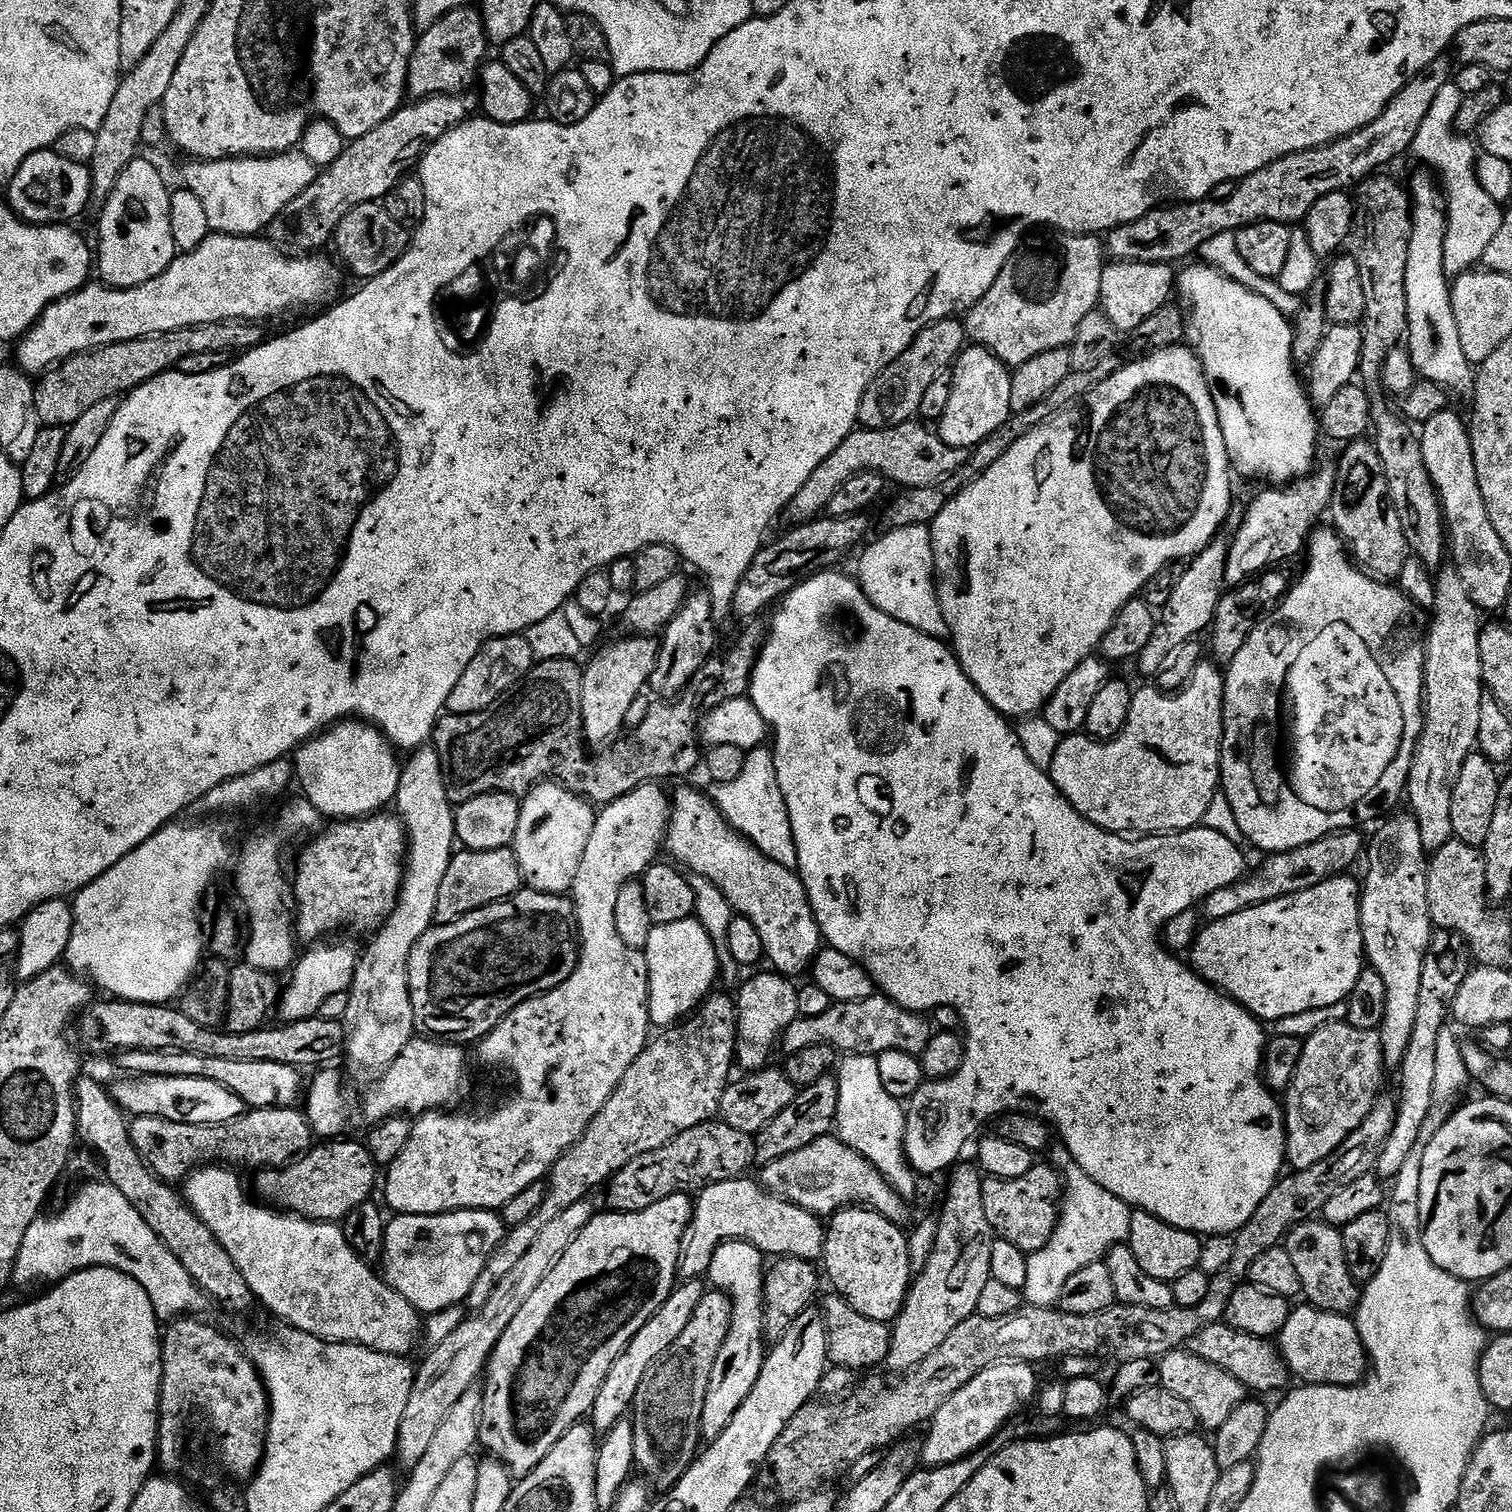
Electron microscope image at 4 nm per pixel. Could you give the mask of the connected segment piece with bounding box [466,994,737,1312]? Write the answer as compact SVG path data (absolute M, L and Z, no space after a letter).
M709 995L708 999L700 1005L698 1011L689 1015L683 1022L661 1031L657 1040L656 1037L649 1039L642 1054L638 1054L638 1058L630 1066L630 1070L626 1070L622 1082L618 1082L618 1086L614 1090L614 1094L610 1094L606 1106L602 1106L602 1110L598 1110L598 1114L592 1119L580 1141L573 1148L565 1150L556 1159L556 1163L552 1165L552 1170L546 1177L547 1192L544 1201L538 1206L537 1212L521 1225L507 1229L504 1241L493 1250L482 1274L478 1274L478 1279L474 1282L474 1290L470 1290L466 1301L467 1307L472 1312L482 1310L482 1306L486 1306L486 1302L490 1302L490 1294L494 1294L494 1290L502 1282L502 1278L506 1278L506 1274L510 1274L510 1270L514 1270L514 1266L526 1254L526 1250L530 1250L530 1246L534 1246L534 1238L538 1238L542 1226L547 1226L551 1220L558 1218L558 1214L562 1214L567 1208L574 1206L574 1202L591 1197L592 1191L599 1184L600 1187L607 1185L612 1175L618 1170L622 1170L622 1166L626 1166L626 1162L634 1162L634 1158L638 1158L650 1150L658 1150L662 1146L666 1146L674 1137L682 1134L682 1130L690 1130L690 1126L705 1124L719 1113L720 1099L730 1083L728 1075L731 1074L732 1068L734 1069L737 1034L735 999L731 995L716 995Z

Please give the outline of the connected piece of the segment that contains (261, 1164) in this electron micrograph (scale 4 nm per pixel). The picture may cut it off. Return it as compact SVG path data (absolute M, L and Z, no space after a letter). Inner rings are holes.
M293 1106L291 1108L254 1108L246 1110L238 1118L234 1118L230 1122L222 1122L221 1124L183 1124L182 1122L170 1122L161 1116L132 1116L128 1120L128 1133L130 1134L130 1142L134 1142L134 1150L138 1150L138 1154L151 1168L154 1175L160 1177L162 1180L169 1182L183 1182L192 1175L198 1168L205 1166L240 1166L236 1164L253 1164L253 1169L263 1170L266 1168L285 1168L287 1164L304 1155L309 1148L314 1144L314 1133L307 1115L303 1111L299 1112L299 1107Z

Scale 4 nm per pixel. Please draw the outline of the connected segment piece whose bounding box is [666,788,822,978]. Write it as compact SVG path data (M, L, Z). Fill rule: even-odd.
M680 788L670 800L670 815L668 817L668 827L666 829L666 852L673 856L671 859L675 861L681 869L687 870L692 876L701 876L706 878L710 883L715 886L722 894L732 903L733 913L739 914L746 917L750 922L754 922L754 926L758 930L758 935L762 938L762 946L764 947L764 954L769 964L775 971L789 977L795 977L795 972L800 972L809 967L811 961L815 960L817 952L820 951L822 947L822 937L820 934L820 927L818 922L814 918L814 910L810 906L810 898L806 894L803 882L800 881L799 875L793 869L787 868L786 866L779 865L778 862L774 862L771 858L767 857L766 854L762 853L747 839L746 836L738 833L732 825L728 823L726 817L719 811L716 807L716 803L711 795L706 794L703 796L696 788Z

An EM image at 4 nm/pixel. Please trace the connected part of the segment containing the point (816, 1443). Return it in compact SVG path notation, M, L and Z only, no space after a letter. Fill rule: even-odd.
M1237 1258L1232 1261L1230 1266L1226 1266L1226 1270L1222 1270L1217 1276L1212 1277L1210 1282L1210 1290L1206 1294L1205 1300L1198 1302L1198 1306L1182 1306L1163 1308L1162 1310L1154 1310L1153 1308L1143 1308L1142 1306L1134 1306L1133 1304L1121 1304L1119 1302L1107 1308L1105 1312L1099 1312L1098 1314L1066 1314L1061 1312L1059 1307L1053 1306L1050 1308L1033 1308L1031 1306L1022 1306L1014 1314L1006 1314L1006 1318L986 1318L985 1316L971 1316L966 1318L966 1322L958 1322L958 1326L955 1330L946 1337L946 1342L942 1342L942 1346L938 1346L938 1350L934 1350L934 1354L930 1354L928 1358L923 1360L918 1366L914 1366L909 1372L903 1373L899 1377L900 1380L897 1384L891 1384L888 1380L883 1380L882 1377L876 1376L880 1374L872 1374L869 1380L864 1380L855 1385L843 1398L837 1399L835 1402L824 1402L828 1404L816 1404L817 1402L809 1402L806 1406L802 1406L802 1410L798 1410L798 1414L794 1414L794 1418L790 1418L792 1428L786 1426L788 1432L782 1430L782 1434L778 1438L778 1442L774 1442L774 1446L770 1450L770 1454L767 1458L767 1463L772 1464L772 1472L776 1475L776 1480L780 1484L788 1484L788 1488L793 1493L793 1497L799 1498L809 1491L813 1486L819 1482L823 1476L836 1476L840 1472L840 1467L849 1466L862 1457L862 1454L869 1454L870 1451L888 1450L893 1447L901 1438L907 1434L911 1428L916 1428L927 1425L934 1414L938 1414L938 1410L943 1404L948 1401L958 1390L962 1390L962 1386L966 1386L966 1382L970 1382L976 1377L976 1375L982 1370L986 1370L992 1364L1002 1364L1005 1362L1037 1362L1036 1360L1053 1360L1053 1362L1059 1361L1065 1356L1087 1356L1091 1357L1092 1352L1096 1352L1103 1346L1106 1351L1112 1356L1117 1356L1117 1361L1123 1362L1126 1360L1153 1360L1164 1356L1168 1352L1174 1352L1183 1349L1187 1345L1188 1341L1192 1340L1202 1330L1206 1330L1206 1326L1211 1324L1219 1324L1224 1320L1226 1314L1226 1306L1230 1302L1230 1298L1234 1294L1234 1290L1239 1288L1241 1284L1245 1283L1248 1275L1248 1264L1243 1259Z

